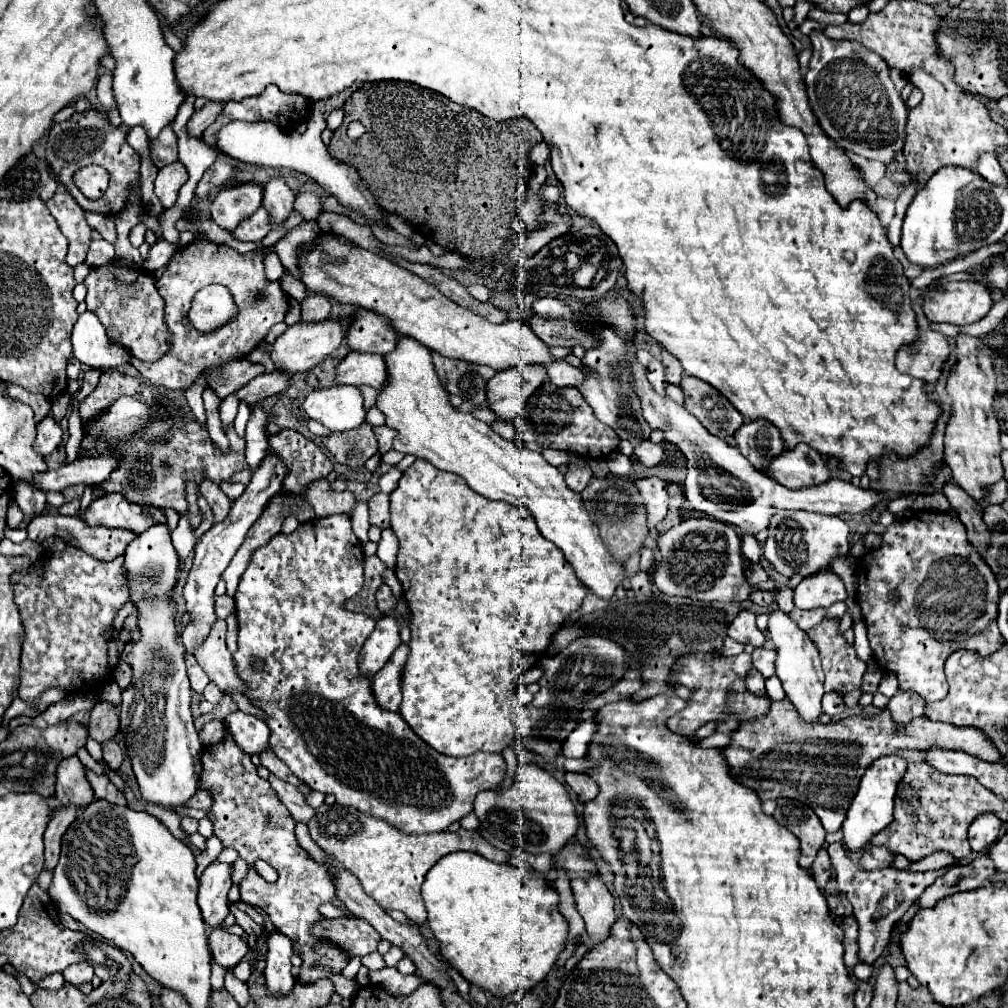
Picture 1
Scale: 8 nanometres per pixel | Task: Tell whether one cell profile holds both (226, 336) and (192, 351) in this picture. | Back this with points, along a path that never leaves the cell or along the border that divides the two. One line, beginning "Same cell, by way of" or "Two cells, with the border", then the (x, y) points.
Same cell, by way of (209, 345)

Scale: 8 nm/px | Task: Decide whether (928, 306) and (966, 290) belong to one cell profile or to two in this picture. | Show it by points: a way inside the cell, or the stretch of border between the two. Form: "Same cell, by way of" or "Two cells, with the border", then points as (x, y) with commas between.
Same cell, by way of (943, 303), (956, 303)

